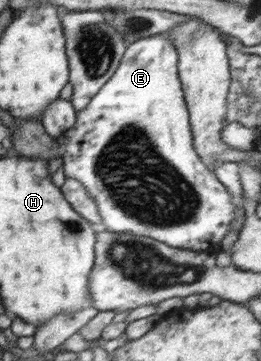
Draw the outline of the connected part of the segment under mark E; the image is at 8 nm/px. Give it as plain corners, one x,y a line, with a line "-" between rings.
167,33
154,34
150,37
135,41
129,44
129,50
126,51
125,58
122,59
121,65
118,66
117,73
106,82
106,85
93,97
93,101
82,111
77,112
77,120
74,128
70,128
65,136
57,139
54,157
60,157
63,160
62,167
66,178
79,179
90,195
97,199
102,214
102,229
106,229
115,234
134,234
145,235
152,239
157,239
162,243
170,244
184,250
193,250
198,252
218,253
222,250
221,245
224,237
228,235
230,226
234,217
236,217
236,207
232,203
232,197
228,193
228,187
218,181
218,177
209,168
205,160
198,155
194,143
193,126
189,114
189,106
185,100
185,91
181,84
179,75
179,54
174,47
172,38

